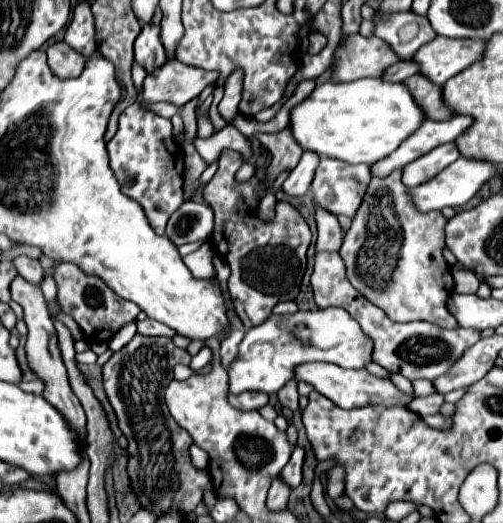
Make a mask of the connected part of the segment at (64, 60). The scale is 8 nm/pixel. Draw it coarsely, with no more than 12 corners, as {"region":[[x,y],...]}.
{"region":[[65,42],[49,46],[51,72],[61,80],[83,72],[85,56]]}

